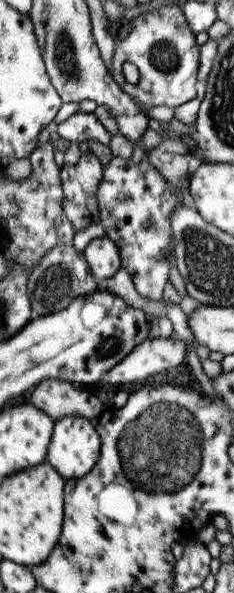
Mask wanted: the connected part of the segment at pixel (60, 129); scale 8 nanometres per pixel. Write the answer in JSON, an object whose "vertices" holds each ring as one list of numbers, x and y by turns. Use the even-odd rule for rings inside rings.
{"vertices":[[76,111,71,117,56,127,59,138,79,144,82,141,93,141,108,146,111,135,91,112]]}

